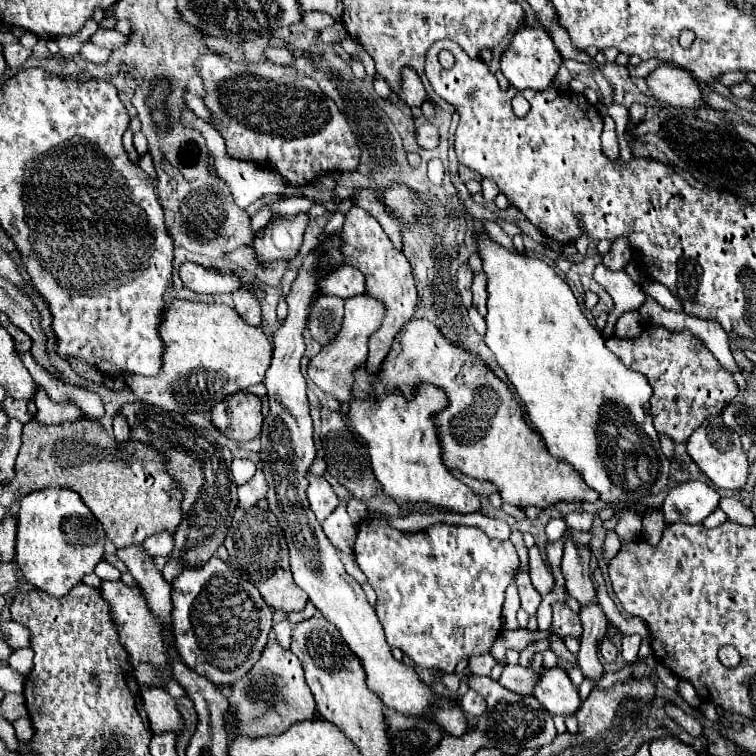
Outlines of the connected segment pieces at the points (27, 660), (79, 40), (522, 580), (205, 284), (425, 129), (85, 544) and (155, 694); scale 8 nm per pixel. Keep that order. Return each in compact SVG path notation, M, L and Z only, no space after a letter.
M24 648L24 650L12 652L12 656L8 658L8 662L10 662L10 668L12 668L12 670L20 672L20 674L26 678L26 674L28 674L30 668L32 668L32 658L34 658L32 648Z
M90 20L90 22L86 22L86 26L84 26L78 34L74 34L74 36L70 36L70 38L56 38L56 44L58 44L58 48L60 48L60 54L62 54L64 58L78 56L80 50L82 50L82 46L84 46L84 44L90 40L90 36L96 32L96 28L98 28L98 24L96 24L94 20Z
M520 570L518 576L516 576L516 584L518 584L518 594L520 594L522 608L524 608L528 614L536 614L542 596L534 590L534 586L532 586L532 582L530 582L530 574L528 574L526 570Z
M194 262L182 264L178 272L184 286L196 294L224 294L242 286L234 274L206 270Z
M422 124L416 128L416 142L420 148L434 150L438 146L438 130L432 124Z
M46 488L30 492L20 502L18 536L16 536L16 562L28 582L36 588L64 596L84 574L94 572L104 556L104 530L80 494L70 488Z
M160 688L142 690L144 710L148 712L152 732L172 730L176 735L184 729L183 720L174 704L174 698Z

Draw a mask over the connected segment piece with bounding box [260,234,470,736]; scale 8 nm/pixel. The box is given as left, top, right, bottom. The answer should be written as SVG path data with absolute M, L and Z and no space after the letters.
M336 234L322 244L322 250L316 248L310 256L306 256L300 268L300 274L292 286L292 292L286 298L288 318L282 324L282 328L274 334L272 366L268 368L268 374L264 380L264 386L268 388L270 412L264 420L262 434L260 434L260 442L262 442L260 468L268 482L268 494L266 494L268 510L278 518L280 528L284 530L290 556L292 556L294 582L308 594L310 602L320 610L320 614L342 632L350 650L364 662L370 690L380 694L384 706L394 708L396 712L406 716L426 716L432 706L438 706L432 718L448 734L460 736L470 726L466 714L458 708L450 708L450 698L434 696L412 668L394 660L390 646L386 644L384 630L374 612L374 606L366 600L366 594L362 592L360 584L346 574L338 558L338 550L328 542L306 498L306 488L308 488L306 476L314 462L316 448L312 440L312 418L310 418L308 398L306 398L306 378L300 372L300 360L304 356L302 332L308 322L310 304L316 296L318 278L330 272L336 264L344 262L344 258L340 258L340 250L336 250L338 240L340 236Z

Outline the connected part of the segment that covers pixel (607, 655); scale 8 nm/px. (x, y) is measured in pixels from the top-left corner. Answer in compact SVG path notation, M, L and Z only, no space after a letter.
M604 638L604 640L602 640L602 644L600 644L600 652L606 662L614 661L616 659L616 654L618 654L618 650L616 650L614 642L612 642L612 640L608 640L608 638Z

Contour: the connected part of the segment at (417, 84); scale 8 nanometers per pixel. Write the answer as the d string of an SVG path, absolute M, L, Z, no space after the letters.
M406 66L406 68L400 70L400 78L402 78L402 84L400 84L400 90L398 90L398 98L410 108L422 106L426 92L424 92L424 86L422 86L418 74L410 66Z

